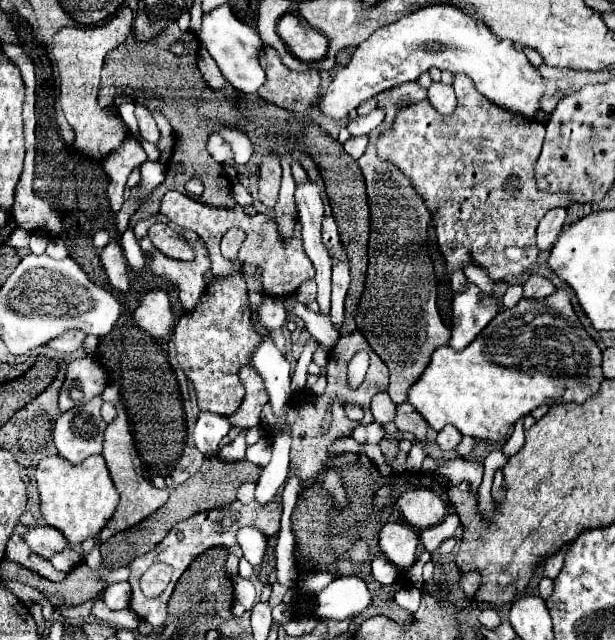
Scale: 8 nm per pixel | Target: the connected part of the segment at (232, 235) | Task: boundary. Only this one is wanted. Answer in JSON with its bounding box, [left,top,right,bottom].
[222,228,246,260]

